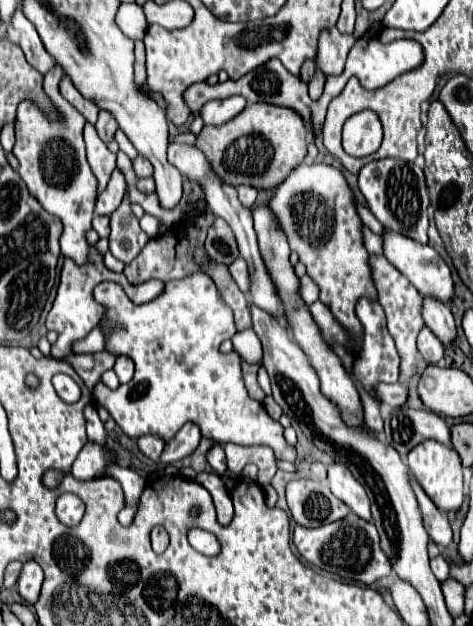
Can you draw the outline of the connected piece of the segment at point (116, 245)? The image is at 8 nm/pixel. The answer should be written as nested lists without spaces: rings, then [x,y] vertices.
[[[126,200],[110,214],[110,252],[124,264],[130,264],[140,250],[150,242],[148,234],[140,228],[138,218],[130,210],[130,200]]]

